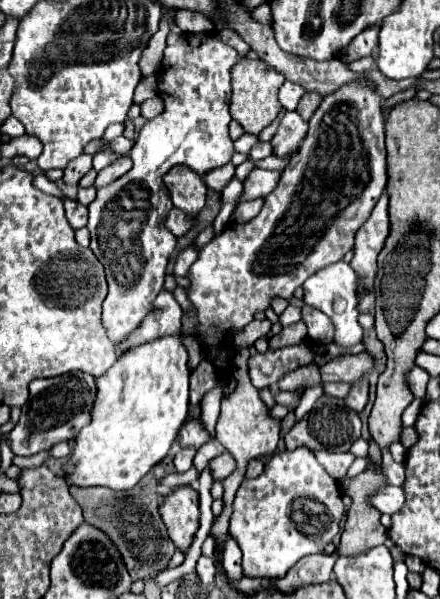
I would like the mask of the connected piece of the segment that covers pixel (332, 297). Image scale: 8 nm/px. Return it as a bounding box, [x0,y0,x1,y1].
[304,262,362,346]

